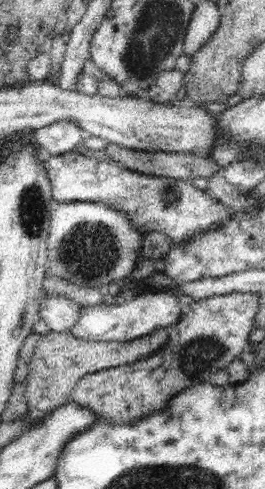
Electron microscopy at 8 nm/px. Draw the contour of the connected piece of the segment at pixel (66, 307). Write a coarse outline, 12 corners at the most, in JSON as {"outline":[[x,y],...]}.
{"outline":[[47,292],[39,319],[66,333],[79,320],[80,304]]}

